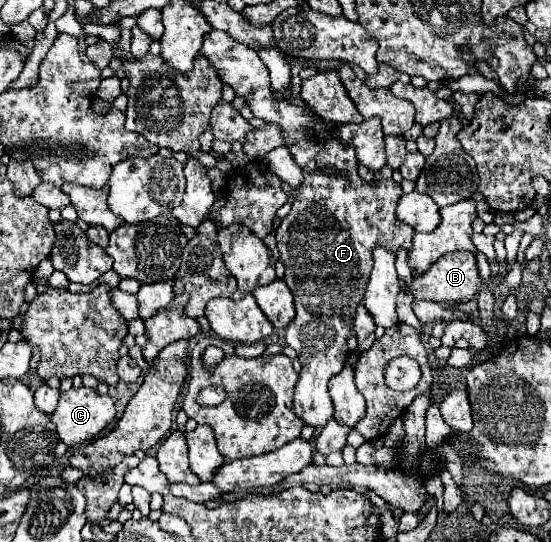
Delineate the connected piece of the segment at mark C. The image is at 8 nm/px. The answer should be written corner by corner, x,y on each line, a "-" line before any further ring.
71,387
59,395
59,405
50,415
50,421
55,425
59,439
67,445
79,445
87,439
93,439
99,431
103,431
115,419
115,401
109,395
99,395
95,389
89,387

